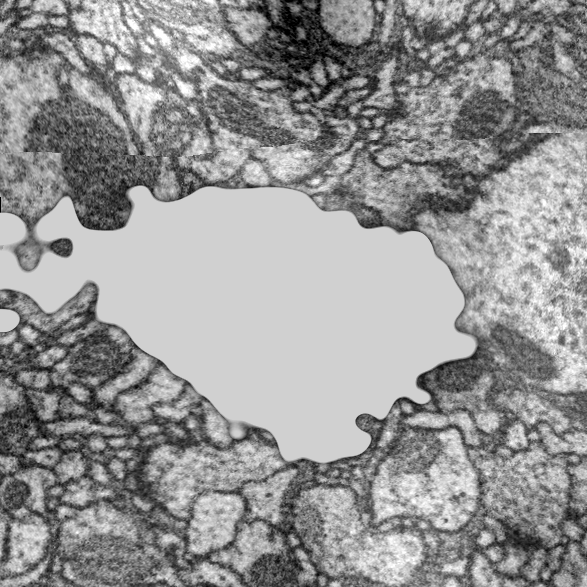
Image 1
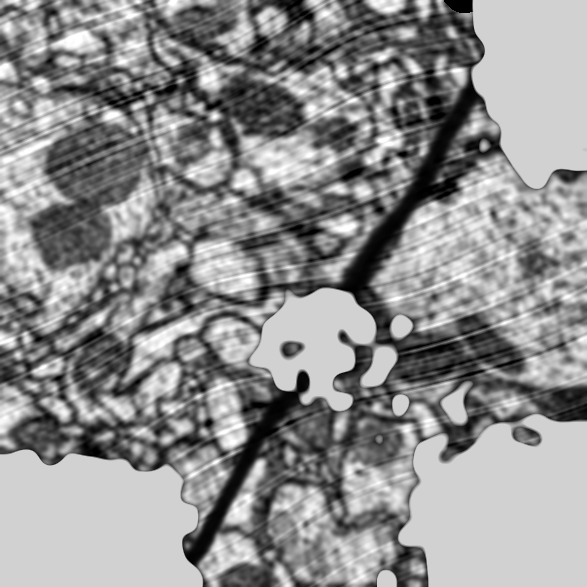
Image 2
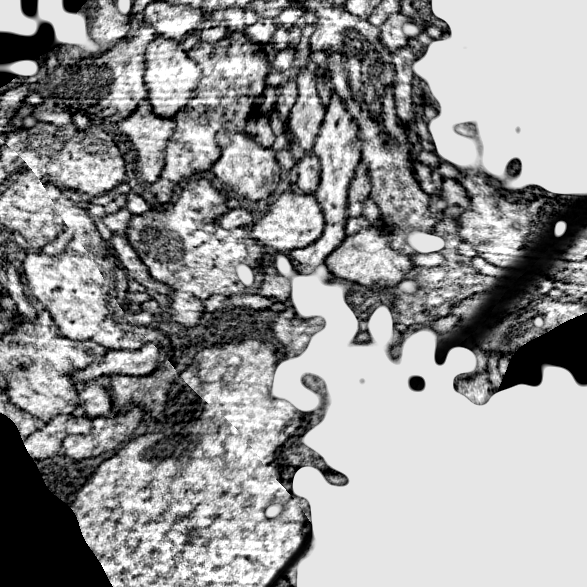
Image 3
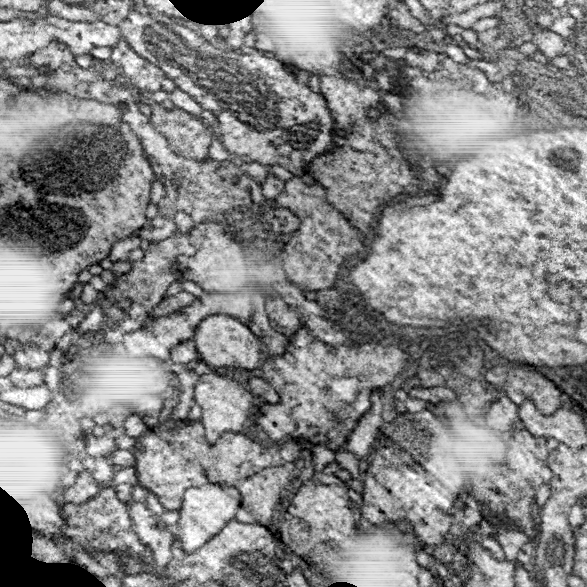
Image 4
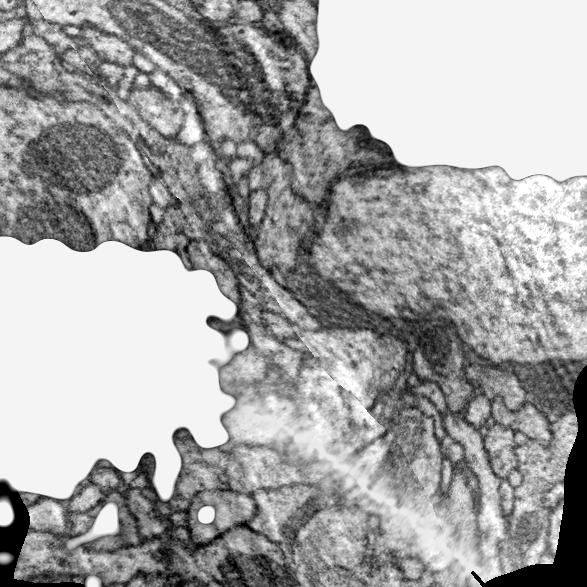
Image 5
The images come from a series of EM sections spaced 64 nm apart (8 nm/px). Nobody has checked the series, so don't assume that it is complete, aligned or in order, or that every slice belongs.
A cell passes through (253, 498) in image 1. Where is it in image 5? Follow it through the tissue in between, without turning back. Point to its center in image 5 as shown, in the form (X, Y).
(276, 507)

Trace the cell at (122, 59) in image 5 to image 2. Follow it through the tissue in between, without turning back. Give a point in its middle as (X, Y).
(107, 10)

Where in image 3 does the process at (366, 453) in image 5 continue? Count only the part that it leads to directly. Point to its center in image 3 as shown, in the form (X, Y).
(135, 269)

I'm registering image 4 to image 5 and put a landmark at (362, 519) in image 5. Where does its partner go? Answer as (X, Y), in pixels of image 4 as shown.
(346, 488)

